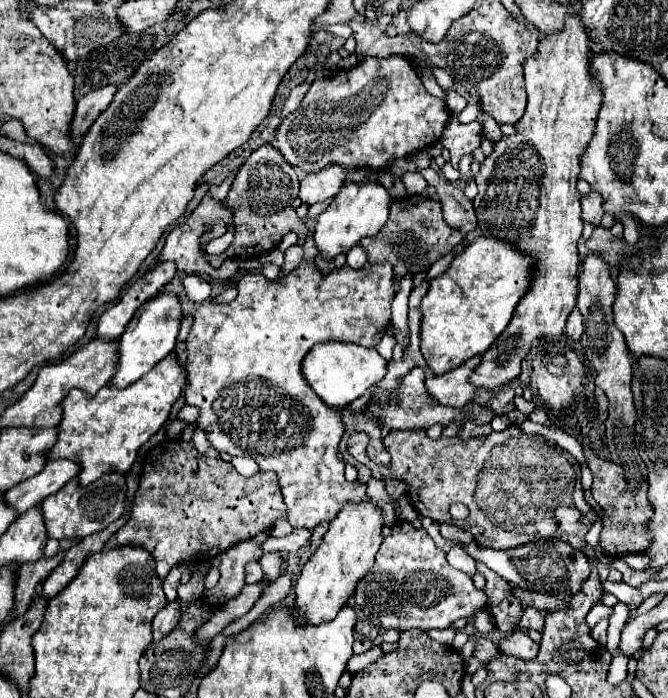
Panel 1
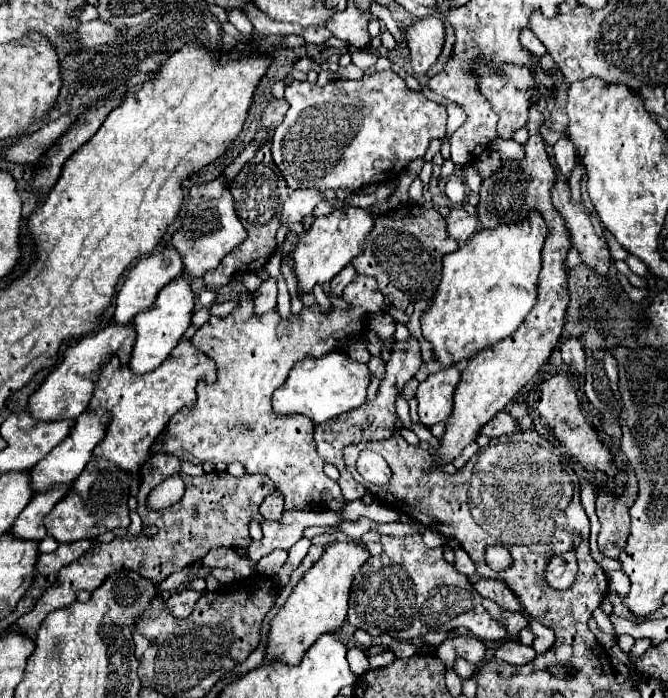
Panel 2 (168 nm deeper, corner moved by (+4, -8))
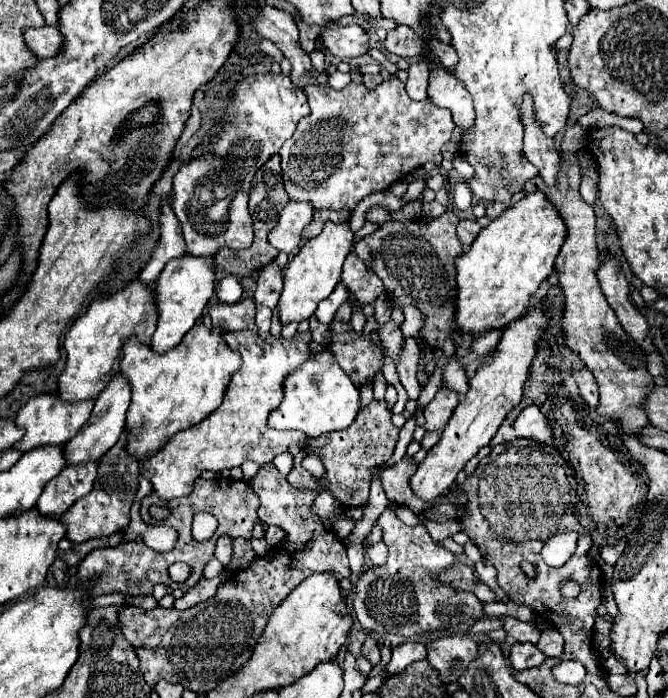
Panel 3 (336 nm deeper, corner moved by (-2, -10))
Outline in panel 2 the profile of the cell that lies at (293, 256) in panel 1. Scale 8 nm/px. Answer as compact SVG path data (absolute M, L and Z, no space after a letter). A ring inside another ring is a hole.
M266 279L254 293L254 309L256 309L256 315L262 315L270 309L276 309L276 295L278 295L278 289L276 289L276 279Z

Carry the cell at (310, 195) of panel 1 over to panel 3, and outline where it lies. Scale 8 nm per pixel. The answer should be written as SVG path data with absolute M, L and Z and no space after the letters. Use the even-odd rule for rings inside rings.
M290 201L276 227L270 231L268 235L268 243L278 249L278 251L284 251L284 253L292 253L300 241L302 241L302 229L312 221L312 213L314 213L314 207L310 203L296 203L296 201Z

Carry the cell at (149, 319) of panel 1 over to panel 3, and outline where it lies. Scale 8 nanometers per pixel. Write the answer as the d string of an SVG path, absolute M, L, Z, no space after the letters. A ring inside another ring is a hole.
M182 255L166 263L164 271L156 281L156 303L158 303L158 327L152 335L152 351L166 353L176 347L182 337L194 327L196 319L204 313L210 297L214 295L214 257L200 259L194 255Z

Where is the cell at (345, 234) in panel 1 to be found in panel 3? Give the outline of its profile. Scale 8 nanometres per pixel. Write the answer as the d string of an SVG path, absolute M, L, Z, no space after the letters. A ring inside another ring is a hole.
M326 223L322 233L304 243L304 247L288 261L284 271L284 291L282 301L278 301L278 317L282 325L292 321L300 323L314 315L318 303L326 299L342 277L342 263L352 251L352 231L346 223Z

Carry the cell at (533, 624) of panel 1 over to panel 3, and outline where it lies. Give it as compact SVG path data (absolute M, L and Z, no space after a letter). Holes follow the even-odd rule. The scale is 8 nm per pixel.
M556 629L544 631L538 645L536 645L546 657L560 657L564 653L564 639Z

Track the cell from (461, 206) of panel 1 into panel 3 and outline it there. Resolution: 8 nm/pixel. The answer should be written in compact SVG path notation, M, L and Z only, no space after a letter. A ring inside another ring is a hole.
M462 219L462 221L458 223L458 239L462 241L464 251L470 249L470 245L472 245L472 241L476 239L476 235L478 235L480 229L482 229L482 227L476 223L476 219Z

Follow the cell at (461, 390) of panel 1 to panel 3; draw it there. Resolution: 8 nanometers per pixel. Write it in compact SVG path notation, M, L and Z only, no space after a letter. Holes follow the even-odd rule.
M440 387L436 397L424 407L424 417L426 417L426 431L438 431L442 433L448 419L452 417L452 411L454 407L458 405L458 395L446 387Z

